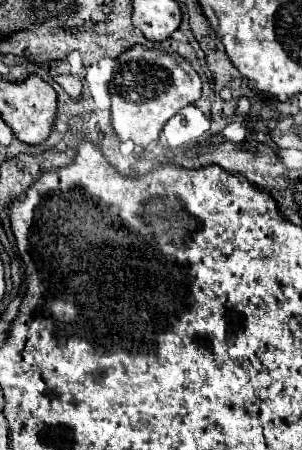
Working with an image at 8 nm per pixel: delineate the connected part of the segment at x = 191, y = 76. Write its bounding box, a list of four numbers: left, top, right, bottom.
[111,44,201,148]

